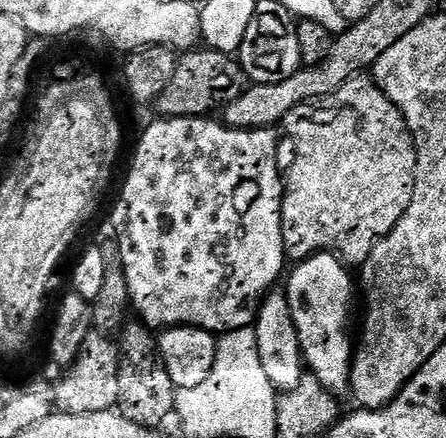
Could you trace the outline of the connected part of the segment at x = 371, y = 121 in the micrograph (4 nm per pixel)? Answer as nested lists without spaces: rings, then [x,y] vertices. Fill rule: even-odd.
[[[359,75],[324,98],[297,105],[286,116],[284,128],[298,148],[282,198],[282,234],[287,254],[295,262],[317,253],[335,254],[346,263],[369,261],[370,252],[408,211],[418,187],[418,146],[406,114],[386,98],[384,90],[369,76]]]

